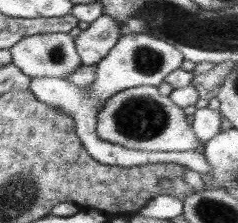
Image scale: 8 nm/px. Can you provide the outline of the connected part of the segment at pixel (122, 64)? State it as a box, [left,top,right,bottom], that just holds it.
[29,33,210,174]

